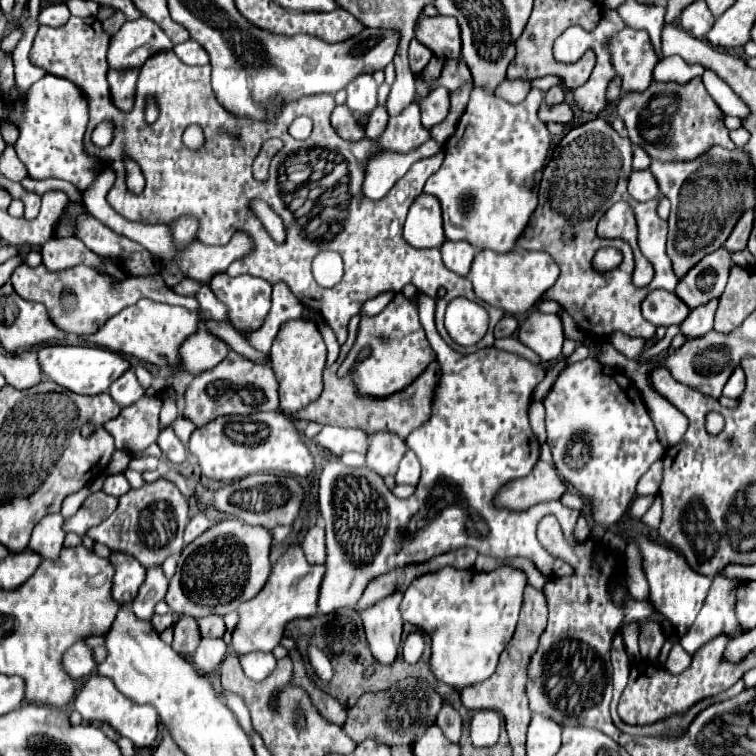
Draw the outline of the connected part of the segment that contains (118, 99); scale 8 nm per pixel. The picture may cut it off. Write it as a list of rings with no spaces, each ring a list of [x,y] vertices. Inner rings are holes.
[[[139,68],[127,70],[109,70],[109,84],[111,84],[111,98],[121,110],[131,110],[135,104],[135,86],[139,78]]]

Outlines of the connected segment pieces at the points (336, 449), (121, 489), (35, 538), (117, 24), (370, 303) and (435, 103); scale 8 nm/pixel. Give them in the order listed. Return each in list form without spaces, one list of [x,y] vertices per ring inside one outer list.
[[[323,426],[323,430],[313,438],[313,442],[331,452],[333,456],[343,456],[345,452],[367,452],[367,436],[365,432],[353,428],[339,428],[339,426]]]
[[[115,474],[115,476],[107,476],[107,480],[103,482],[103,492],[109,496],[123,496],[125,492],[129,492],[131,486],[127,482],[127,478],[123,474]]]
[[[51,514],[39,520],[39,524],[35,524],[33,528],[29,548],[37,552],[41,558],[59,558],[59,552],[63,548],[63,538],[65,538],[61,526],[63,526],[61,514]]]
[[[115,10],[113,12],[113,16],[111,18],[107,18],[107,20],[103,20],[103,26],[107,28],[107,32],[111,32],[111,36],[123,26],[127,22],[127,18],[125,18],[125,14],[121,12],[121,10]]]
[[[379,294],[379,296],[367,300],[367,302],[361,306],[361,308],[363,308],[361,314],[363,314],[363,316],[377,316],[391,300],[393,300],[391,294]]]
[[[437,87],[427,98],[420,102],[421,124],[429,130],[435,124],[441,124],[451,112],[451,98],[449,90]]]

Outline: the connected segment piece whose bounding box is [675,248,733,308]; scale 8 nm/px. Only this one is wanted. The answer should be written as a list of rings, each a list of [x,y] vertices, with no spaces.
[[[725,248],[707,254],[677,282],[675,294],[689,308],[697,308],[707,304],[711,298],[719,298],[727,284],[731,264],[733,262]]]

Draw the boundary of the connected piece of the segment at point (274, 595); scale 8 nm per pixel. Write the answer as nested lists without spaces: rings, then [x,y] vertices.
[[[299,544],[287,546],[285,554],[273,566],[273,572],[271,572],[267,584],[263,586],[263,590],[255,598],[247,600],[245,604],[241,604],[237,608],[239,624],[237,624],[237,628],[233,632],[233,640],[231,640],[235,654],[243,656],[253,650],[271,652],[281,642],[287,622],[291,622],[293,618],[315,616],[317,600],[319,600],[317,596],[319,596],[319,588],[321,588],[325,572],[327,572],[325,566],[313,566],[305,560]]]

